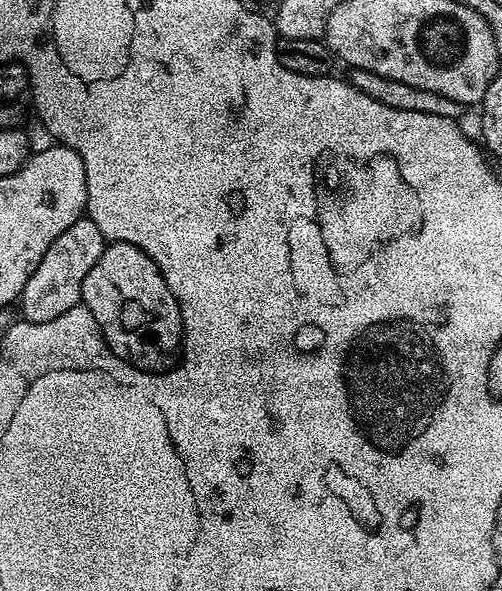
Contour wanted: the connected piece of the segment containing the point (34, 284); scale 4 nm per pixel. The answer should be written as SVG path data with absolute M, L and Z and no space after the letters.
M88 216L79 217L42 255L42 263L30 275L26 287L20 293L18 306L22 312L23 320L30 323L50 323L50 319L58 319L66 311L70 311L81 304L82 283L86 275L90 275L90 267L98 263L106 242L98 223L94 223Z

